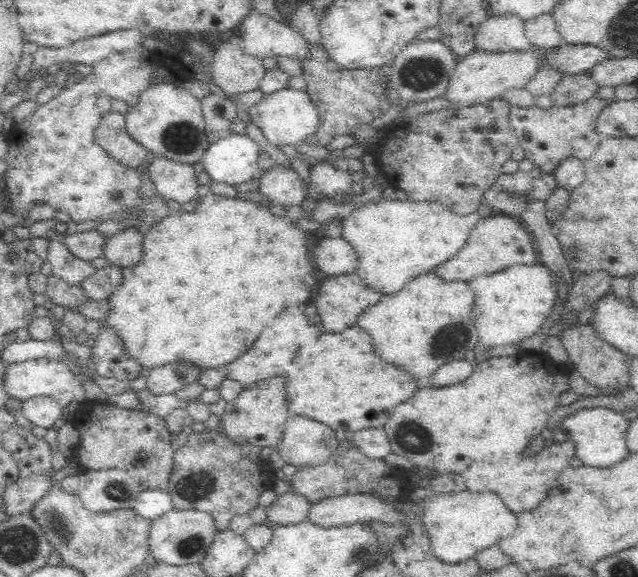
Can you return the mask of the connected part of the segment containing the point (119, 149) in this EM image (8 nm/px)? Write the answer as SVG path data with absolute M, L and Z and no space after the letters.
M116 111L103 115L94 139L111 159L129 168L137 169L151 157L150 152L128 133L125 115Z

